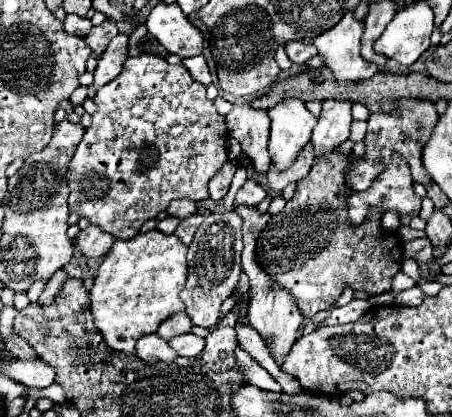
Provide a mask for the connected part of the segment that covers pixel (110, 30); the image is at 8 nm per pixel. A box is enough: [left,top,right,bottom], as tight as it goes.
[84,21,118,71]

